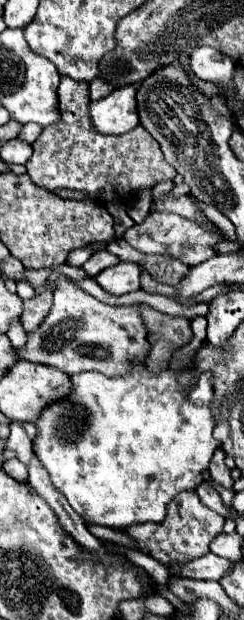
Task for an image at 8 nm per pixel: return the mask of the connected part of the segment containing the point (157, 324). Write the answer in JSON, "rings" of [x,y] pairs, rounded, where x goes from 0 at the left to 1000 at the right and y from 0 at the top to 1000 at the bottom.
{"rings":[[[590,489],[561,492],[607,532],[607,547],[623,550],[607,592],[623,600],[648,600],[656,594],[684,594],[713,565],[783,548],[783,518],[643,503]]]}

